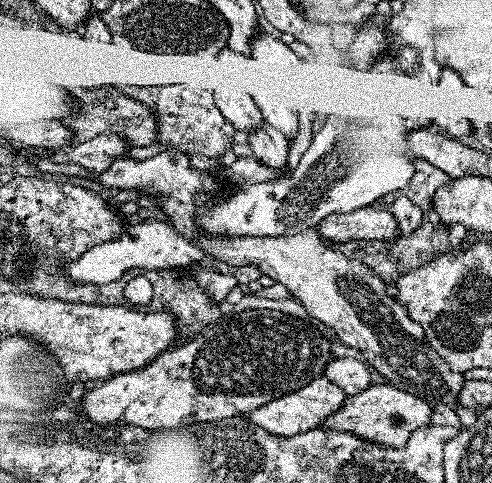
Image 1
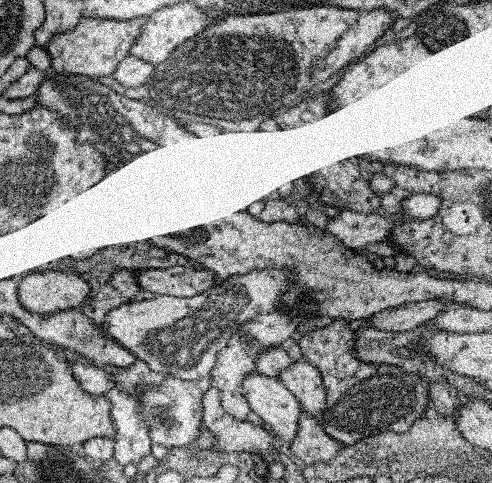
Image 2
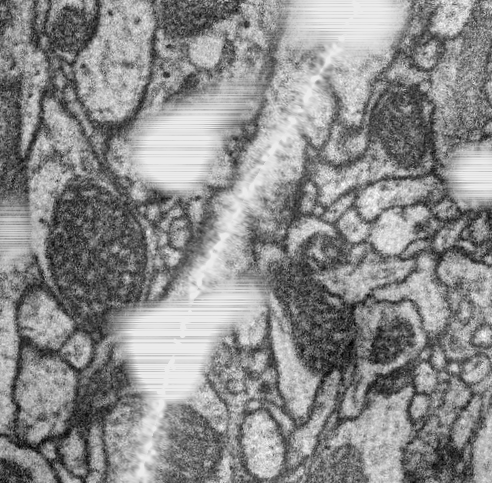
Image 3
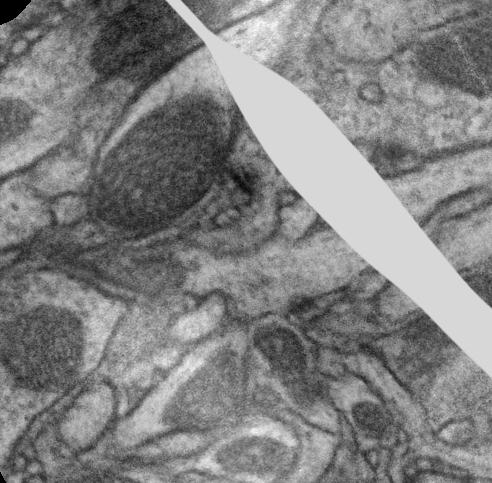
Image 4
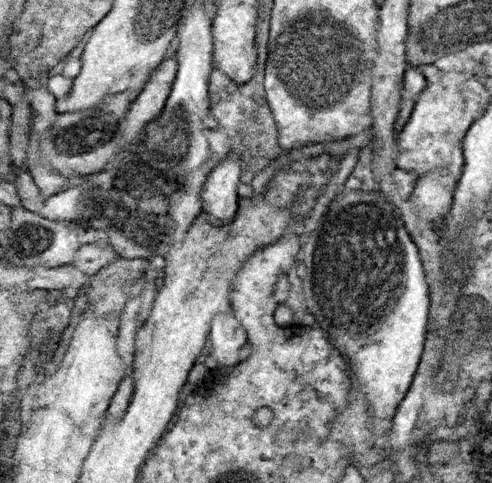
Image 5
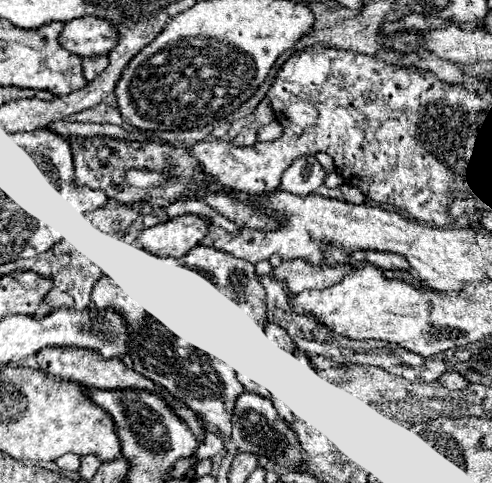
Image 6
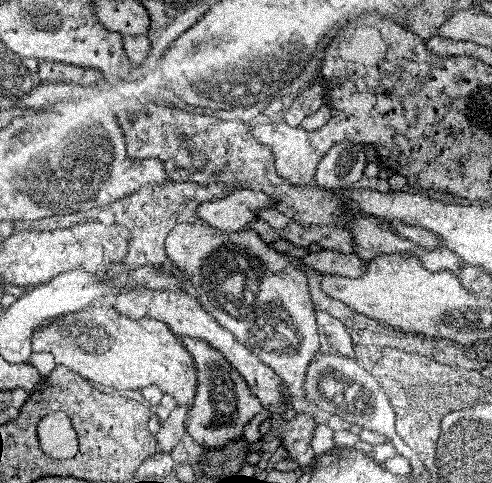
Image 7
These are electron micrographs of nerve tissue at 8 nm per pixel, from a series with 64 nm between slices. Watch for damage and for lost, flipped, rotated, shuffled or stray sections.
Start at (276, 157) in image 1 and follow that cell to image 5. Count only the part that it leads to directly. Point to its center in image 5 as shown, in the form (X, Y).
(90, 258)

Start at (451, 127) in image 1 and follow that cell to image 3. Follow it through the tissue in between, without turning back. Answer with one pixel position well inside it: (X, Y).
(390, 335)

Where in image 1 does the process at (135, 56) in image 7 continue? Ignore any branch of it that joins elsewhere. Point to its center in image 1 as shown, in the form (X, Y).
(350, 373)

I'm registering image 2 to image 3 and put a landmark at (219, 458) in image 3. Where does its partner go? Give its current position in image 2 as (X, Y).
(16, 219)

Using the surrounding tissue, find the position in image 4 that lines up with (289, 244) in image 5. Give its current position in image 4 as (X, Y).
(191, 236)

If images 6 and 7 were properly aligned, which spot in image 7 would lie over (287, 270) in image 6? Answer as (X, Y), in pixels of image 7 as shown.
(330, 256)

